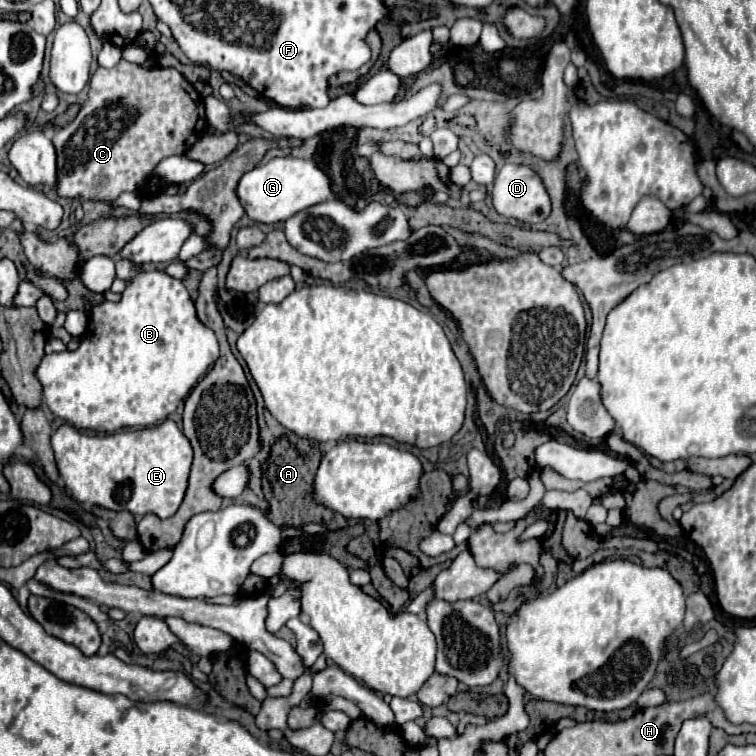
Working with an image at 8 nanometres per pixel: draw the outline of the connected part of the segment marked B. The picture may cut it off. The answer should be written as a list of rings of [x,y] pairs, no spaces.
[[[118,262],[116,274],[128,282],[120,302],[100,302],[92,306],[86,334],[76,350],[46,354],[36,368],[36,378],[44,388],[44,402],[50,412],[80,430],[116,432],[124,426],[152,426],[166,420],[178,404],[218,360],[216,334],[204,326],[186,286],[160,270],[136,270],[132,262]]]

